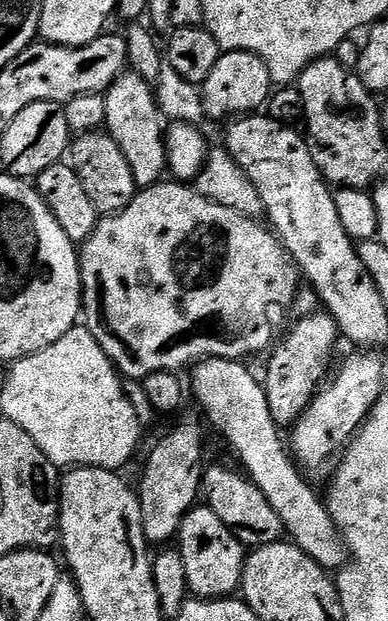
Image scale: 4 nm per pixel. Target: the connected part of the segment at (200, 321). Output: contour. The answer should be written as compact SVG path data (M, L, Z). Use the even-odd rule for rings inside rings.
M159 182L151 188L135 192L132 202L122 212L106 214L99 219L98 225L86 240L81 241L78 254L78 269L82 279L82 311L84 327L100 342L104 354L108 354L111 364L123 377L141 382L148 374L156 372L181 373L182 368L189 369L200 360L224 358L225 360L245 361L246 356L257 352L265 353L275 341L278 326L286 316L286 311L294 304L294 295L298 292L300 276L291 259L286 254L281 240L269 227L261 228L257 219L245 216L243 212L220 206L198 193L197 187L186 182Z

